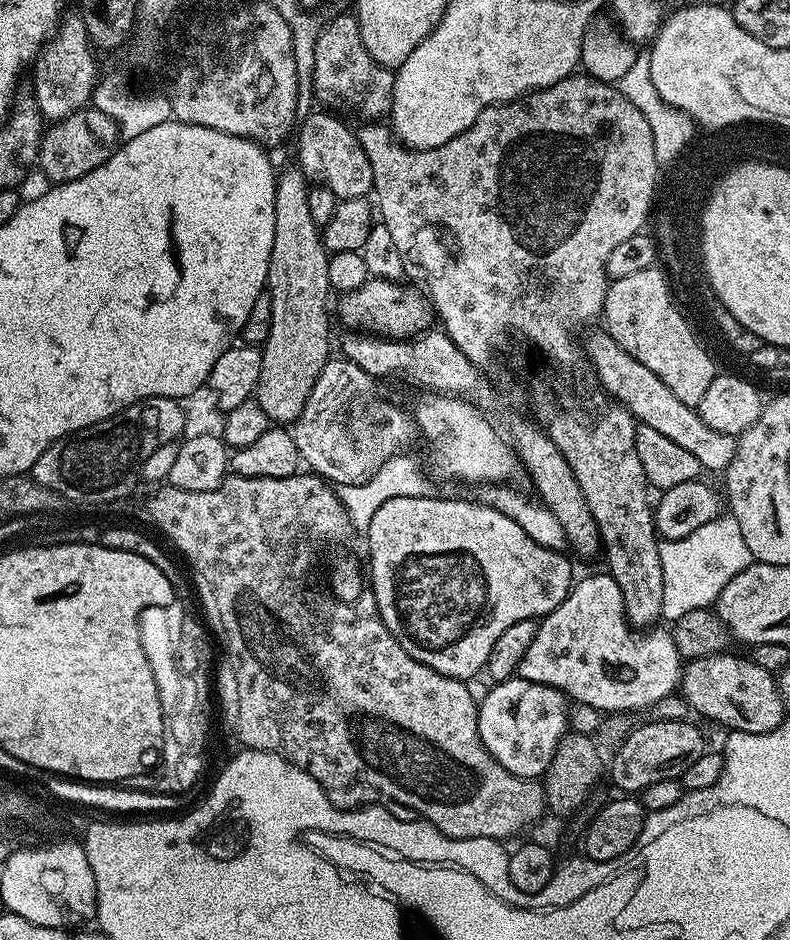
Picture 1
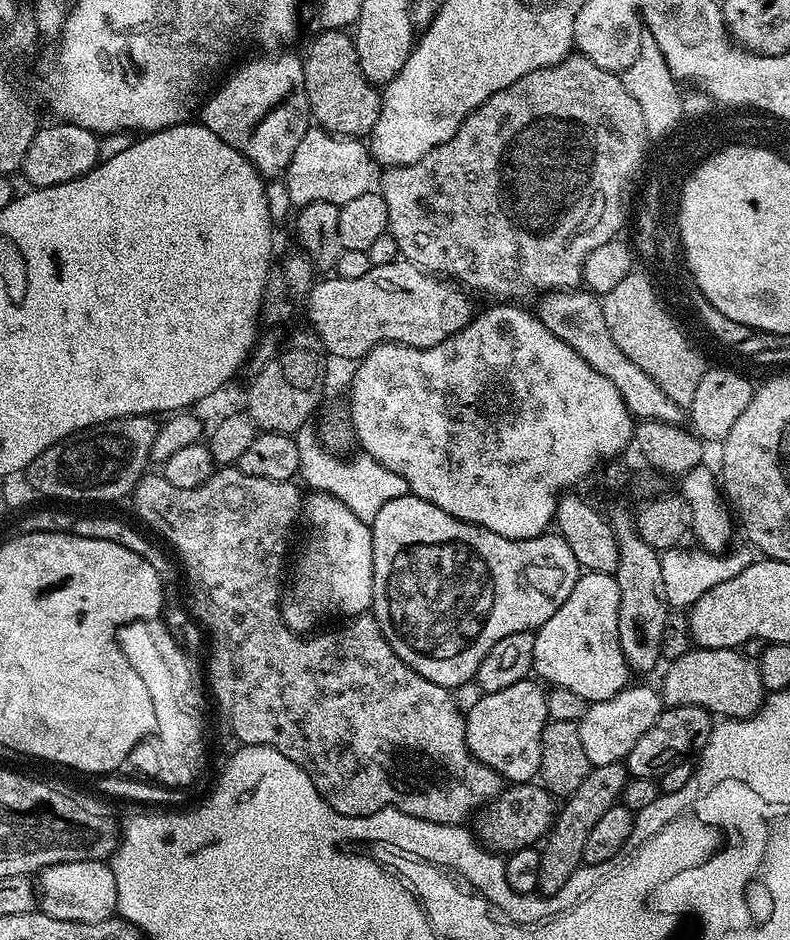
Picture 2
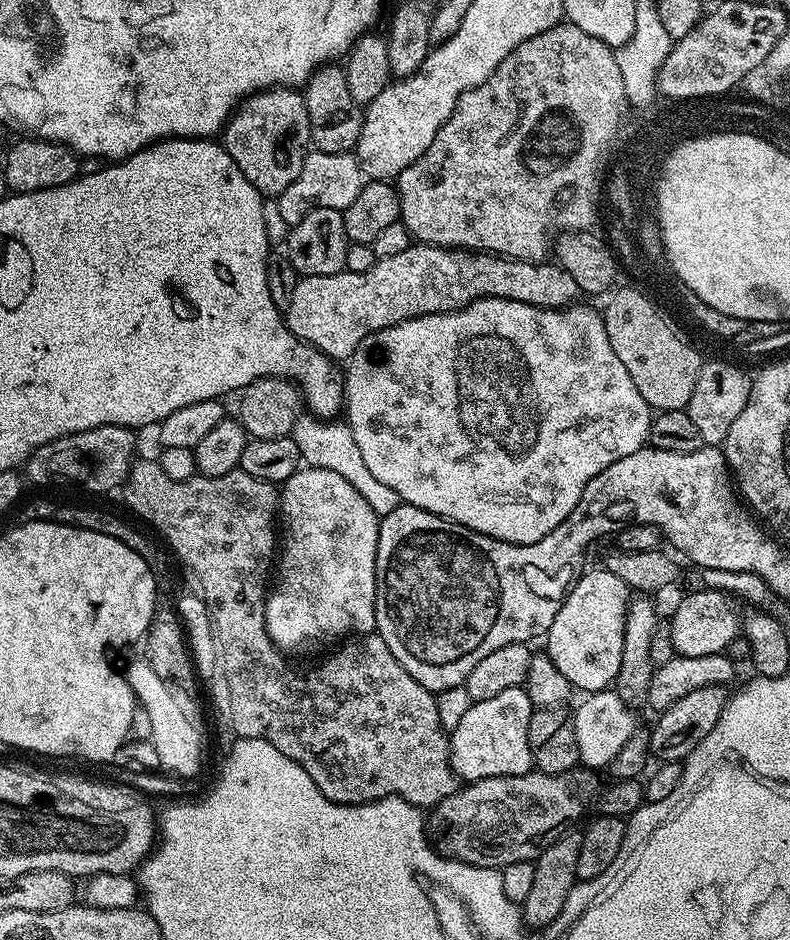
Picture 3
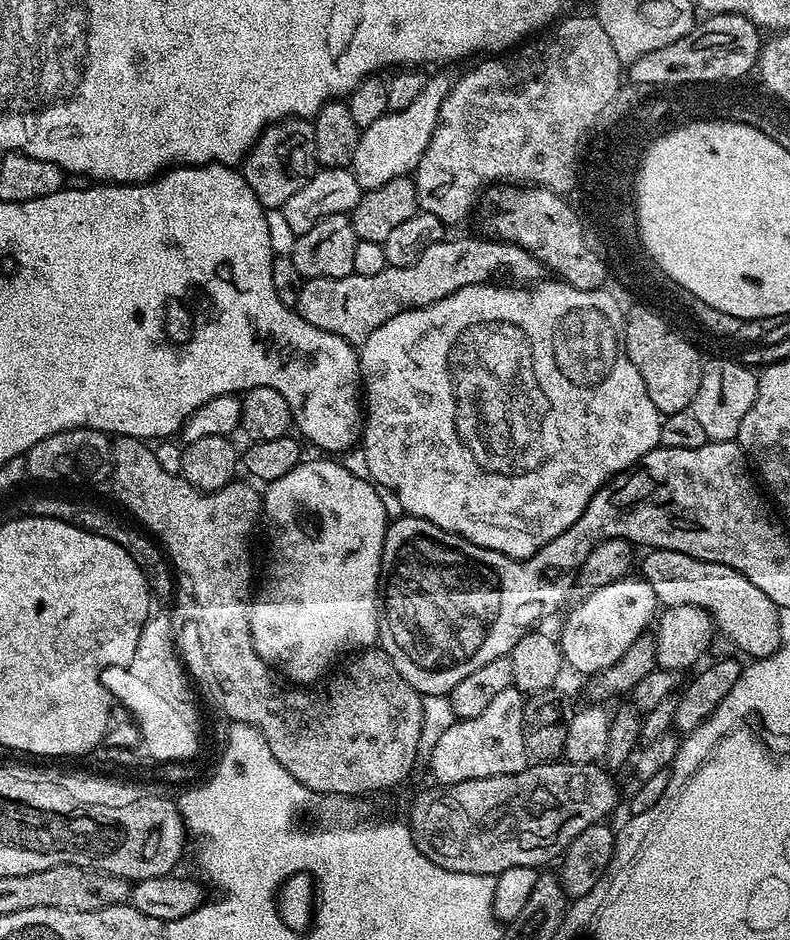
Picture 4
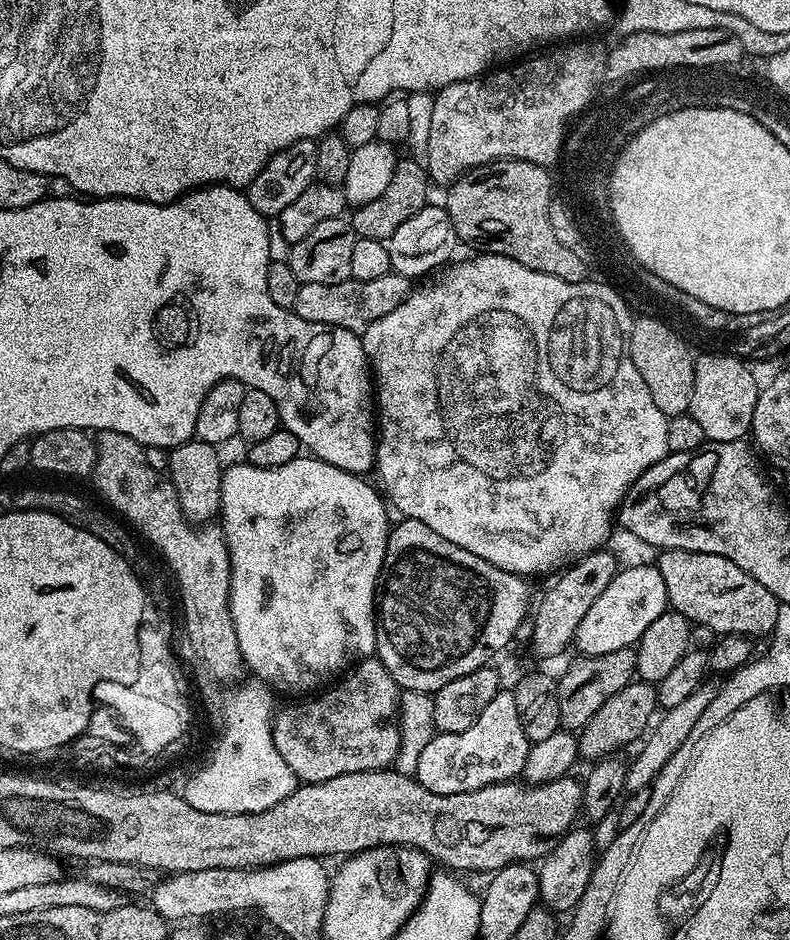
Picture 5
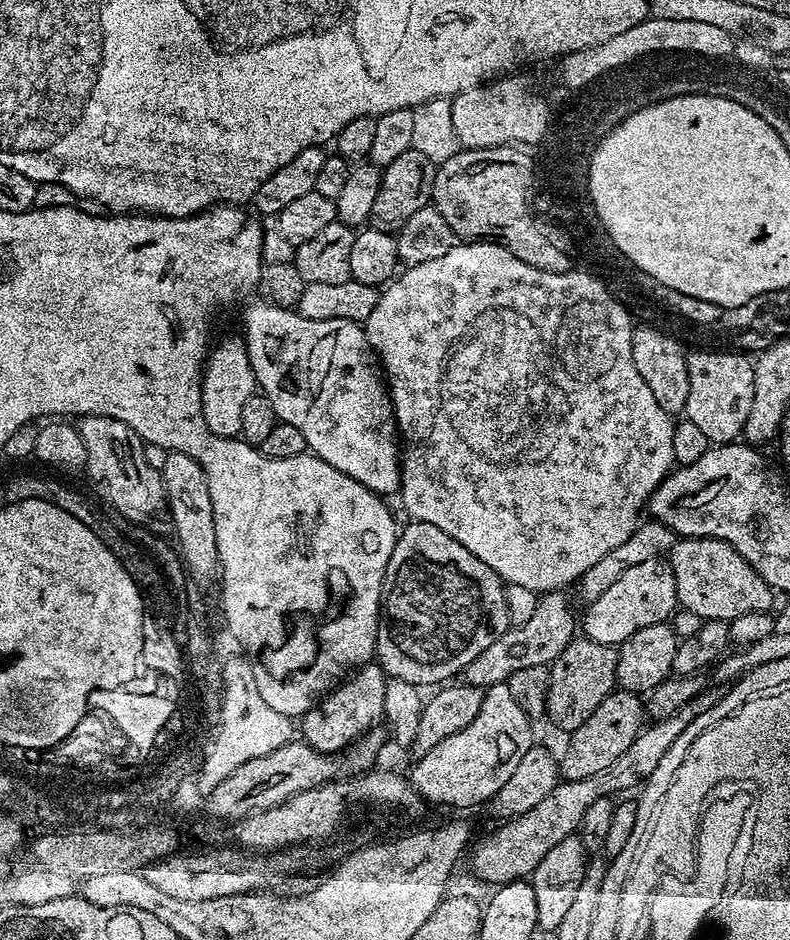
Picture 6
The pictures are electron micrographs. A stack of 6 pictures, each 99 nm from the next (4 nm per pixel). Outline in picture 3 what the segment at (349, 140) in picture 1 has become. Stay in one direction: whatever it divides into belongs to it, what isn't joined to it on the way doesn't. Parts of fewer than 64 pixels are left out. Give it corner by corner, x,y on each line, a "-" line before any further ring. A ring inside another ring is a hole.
309,151
298,178
294,178
294,182
290,182
290,186
286,186
286,190
278,198
280,216
285,220
285,225
291,226
306,218
306,214
315,208
346,209
350,202
354,202
354,198
358,198
365,183
366,177
360,171
360,163
352,152
326,154

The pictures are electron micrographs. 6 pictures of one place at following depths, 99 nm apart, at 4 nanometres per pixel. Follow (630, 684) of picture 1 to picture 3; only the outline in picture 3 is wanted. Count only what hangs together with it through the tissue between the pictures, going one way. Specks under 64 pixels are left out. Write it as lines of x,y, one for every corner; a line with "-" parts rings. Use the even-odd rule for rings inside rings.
585,571
577,579
546,633
546,654
558,666
562,678
584,694
605,691
615,681
622,662
622,634
630,599
629,586
622,578
599,571

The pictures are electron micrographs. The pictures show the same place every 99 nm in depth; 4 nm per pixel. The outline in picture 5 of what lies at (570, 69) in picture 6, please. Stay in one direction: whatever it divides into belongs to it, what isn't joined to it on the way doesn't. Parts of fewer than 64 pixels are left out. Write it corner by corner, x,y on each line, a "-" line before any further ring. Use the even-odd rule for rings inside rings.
725,28
714,30
678,30
678,34
656,34
654,32
630,32
623,37
621,44
616,44
606,56
606,76
609,81
614,81
617,76
627,75
628,72
640,71
640,68
660,67
663,64
708,64
716,61
735,60
736,56
746,56
742,42
734,38

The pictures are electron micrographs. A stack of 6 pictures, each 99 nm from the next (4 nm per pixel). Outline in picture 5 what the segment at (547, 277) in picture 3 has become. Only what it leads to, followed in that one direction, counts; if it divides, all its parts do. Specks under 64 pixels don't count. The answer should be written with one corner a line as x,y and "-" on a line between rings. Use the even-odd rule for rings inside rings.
390,271
382,278
369,280
343,280
337,284
310,282
301,284
298,290
298,302
295,312
306,322
318,322
335,328
345,328
357,334
363,334
378,318
390,314
407,298
410,291
410,280
407,276
397,276

